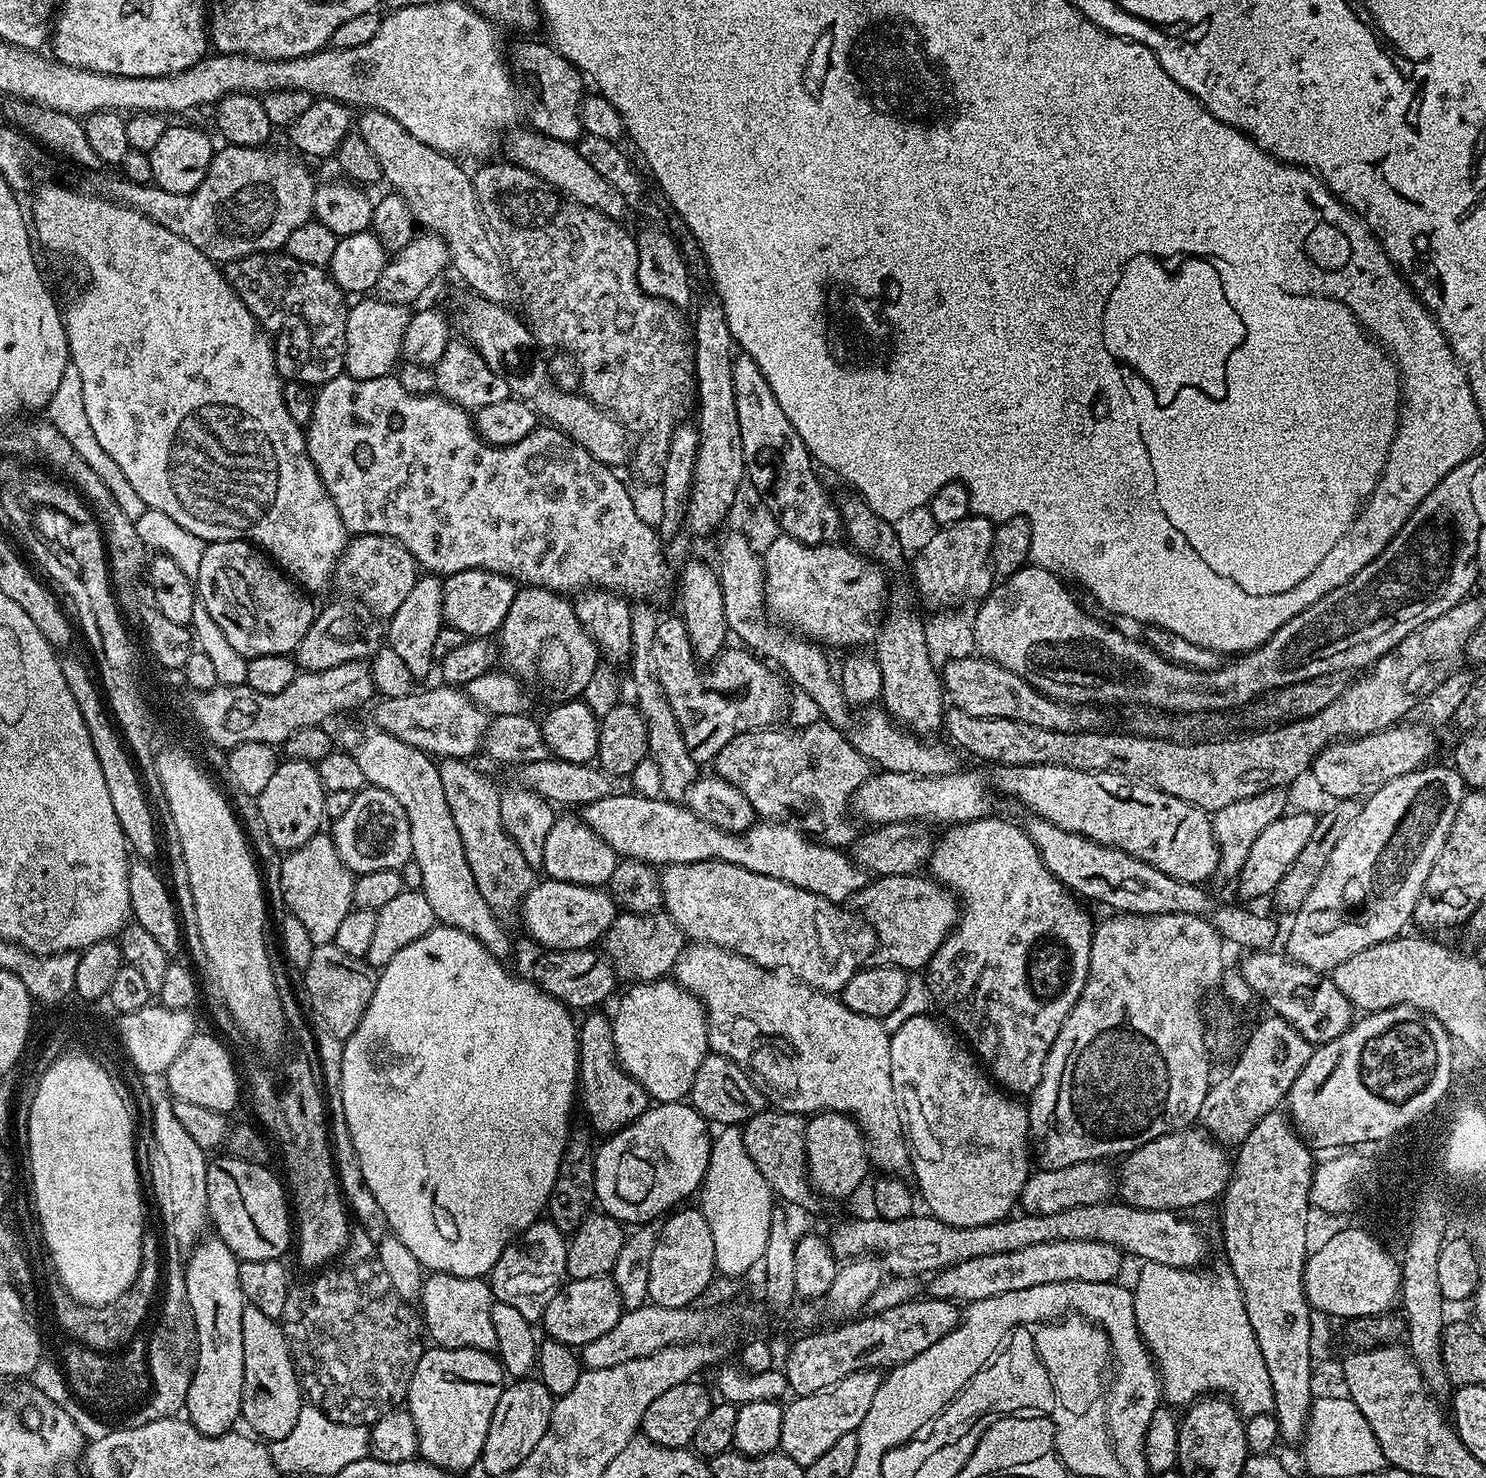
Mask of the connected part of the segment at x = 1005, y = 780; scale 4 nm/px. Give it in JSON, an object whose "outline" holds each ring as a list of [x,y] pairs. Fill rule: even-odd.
{"outline":[[[1049,764],[996,766],[991,771],[992,784],[1002,795],[1017,800],[1022,807],[1029,808],[1032,816],[1041,816],[1046,822],[1054,822],[1054,826],[1062,830],[1122,850],[1162,870],[1162,874],[1170,874],[1170,878],[1178,878],[1182,882],[1203,885],[1204,880],[1217,875],[1220,867],[1220,852],[1216,849],[1209,813],[1202,808],[1187,804],[1182,798],[1174,798],[1170,794],[1159,792],[1149,784],[1133,782],[1122,774],[1070,770],[1070,766]]]}

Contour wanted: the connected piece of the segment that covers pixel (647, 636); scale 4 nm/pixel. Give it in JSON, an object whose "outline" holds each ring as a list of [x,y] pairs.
{"outline":[[[640,602],[632,608],[630,618],[630,634],[632,635],[632,688],[636,691],[634,703],[636,709],[642,714],[646,722],[648,735],[648,754],[650,759],[658,762],[658,770],[662,777],[662,797],[665,800],[680,802],[684,800],[686,790],[696,780],[698,766],[690,756],[685,740],[685,733],[678,726],[678,718],[674,718],[674,710],[670,710],[666,694],[656,677],[656,669],[652,658],[654,646],[654,630],[658,623],[658,615],[652,608],[647,608],[647,603]]]}

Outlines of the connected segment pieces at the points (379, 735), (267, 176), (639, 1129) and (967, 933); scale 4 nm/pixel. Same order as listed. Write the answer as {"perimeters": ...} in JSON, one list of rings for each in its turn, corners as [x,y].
{"perimeters":[[[[375,726],[352,728],[338,736],[338,744],[348,751],[354,762],[358,762],[365,785],[387,788],[406,810],[406,818],[410,818],[412,860],[414,867],[422,870],[422,891],[426,902],[434,909],[437,921],[445,928],[457,928],[470,934],[486,946],[491,956],[504,958],[512,948],[508,932],[490,906],[486,906],[482,894],[478,894],[478,886],[474,886],[474,876],[470,874],[470,864],[466,862],[462,840],[458,838],[458,828],[446,806],[437,761],[427,752],[406,746],[406,742],[398,742],[394,734],[386,734],[386,730]]],[[[224,146],[221,152],[219,149],[213,155],[206,178],[202,178],[202,182],[190,194],[170,194],[155,186],[130,184],[123,178],[102,181],[98,192],[105,200],[115,200],[117,204],[138,210],[146,218],[166,226],[166,230],[186,238],[190,246],[202,250],[214,261],[227,262],[259,252],[275,252],[285,247],[287,238],[298,226],[313,219],[312,203],[317,181],[312,180],[306,165],[300,164],[296,172],[288,172],[288,164],[282,157],[272,157],[264,151],[268,150],[263,147]]],[[[677,1102],[650,1106],[633,1124],[621,1132],[613,1132],[603,1141],[604,1145],[600,1149],[597,1147],[594,1152],[596,1200],[599,1207],[625,1225],[639,1226],[655,1221],[655,1216],[663,1217],[677,1206],[683,1205],[687,1201],[684,1199],[692,1191],[693,1195],[704,1183],[712,1149],[712,1136],[708,1128],[710,1129],[709,1121],[691,1103]]],[[[992,819],[971,820],[965,824],[951,825],[945,831],[948,833],[941,840],[939,837],[935,841],[930,861],[931,879],[937,880],[938,883],[943,884],[946,888],[951,888],[956,893],[962,905],[962,911],[955,928],[942,942],[942,946],[938,946],[938,950],[932,955],[932,961],[926,969],[926,979],[933,1005],[944,1011],[945,1017],[943,1016],[943,1019],[967,1041],[971,1051],[982,1061],[987,1075],[1001,1089],[1007,1090],[1009,1093],[1024,1092],[1024,1094],[1030,1094],[1036,1089],[1042,1078],[1046,1054],[1050,1054],[1050,1046],[1054,1046],[1054,1038],[1058,1038],[1058,1030],[1062,1026],[1062,1022],[1066,1022],[1070,1010],[1074,1010],[1074,1006],[1086,986],[1086,978],[1090,970],[1090,946],[1092,945],[1094,920],[1088,917],[1087,910],[1083,908],[1085,905],[1068,891],[1062,881],[1056,878],[1054,874],[1050,874],[1048,867],[1040,861],[1040,855],[1034,846],[1034,842],[1021,825],[1019,828],[1018,825],[1011,824],[1008,820]]]]}

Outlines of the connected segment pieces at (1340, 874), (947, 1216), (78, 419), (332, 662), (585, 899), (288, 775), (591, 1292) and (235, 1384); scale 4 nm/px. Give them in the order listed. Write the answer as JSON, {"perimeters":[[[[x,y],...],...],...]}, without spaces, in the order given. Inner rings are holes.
{"perimeters":[[[[1432,767],[1416,768],[1410,774],[1402,774],[1402,778],[1394,778],[1394,782],[1386,782],[1386,786],[1382,786],[1382,790],[1378,790],[1361,803],[1360,813],[1354,821],[1354,826],[1350,826],[1350,830],[1346,830],[1346,834],[1342,834],[1338,846],[1334,846],[1334,850],[1330,850],[1330,858],[1326,862],[1322,874],[1318,874],[1318,882],[1314,882],[1314,890],[1310,890],[1310,894],[1306,894],[1306,902],[1302,902],[1300,909],[1291,917],[1292,929],[1288,932],[1288,949],[1286,952],[1297,964],[1305,964],[1310,970],[1328,974],[1333,968],[1346,962],[1346,958],[1354,958],[1354,954],[1358,954],[1358,950],[1366,950],[1366,946],[1378,946],[1378,942],[1393,940],[1407,929],[1404,927],[1410,924],[1412,920],[1414,906],[1418,906],[1418,898],[1426,886],[1426,878],[1430,878],[1430,866],[1434,866],[1434,858],[1438,858],[1438,854],[1450,834],[1450,826],[1454,826],[1458,806],[1466,791],[1464,779],[1456,773],[1455,767]]],[[[925,1014],[910,1018],[902,1030],[891,1033],[890,1074],[900,1121],[908,1138],[910,1172],[916,1175],[914,1184],[919,1199],[937,1220],[959,1228],[993,1224],[1005,1219],[1013,1211],[1012,1207],[1017,1207],[1030,1175],[1028,1110],[1001,1091],[986,1075],[977,1057],[939,1019],[930,1017]]],[[[68,363],[66,370],[62,370],[58,390],[54,390],[48,403],[46,418],[51,424],[58,426],[58,430],[70,442],[70,446],[74,446],[74,451],[82,457],[82,462],[86,462],[86,466],[90,466],[90,470],[94,470],[94,474],[98,474],[98,478],[106,482],[110,494],[114,494],[114,502],[118,502],[118,507],[125,512],[126,518],[134,521],[142,518],[145,506],[142,498],[138,498],[138,490],[134,490],[134,486],[126,482],[122,466],[118,466],[118,462],[114,462],[114,458],[110,458],[110,454],[106,454],[102,446],[98,446],[98,438],[95,437],[94,430],[90,430],[90,418],[86,418],[86,406],[82,402],[82,377],[78,374],[78,366]]],[[[340,598],[333,604],[315,613],[312,625],[306,630],[302,642],[296,647],[294,659],[297,669],[305,672],[321,672],[346,662],[368,660],[385,643],[386,636],[382,624],[359,600]]],[[[547,878],[533,884],[518,909],[518,916],[524,919],[525,930],[541,944],[539,947],[554,952],[599,945],[617,915],[618,905],[612,893],[603,887],[578,886]]],[[[281,759],[276,765],[266,790],[255,797],[254,804],[258,818],[264,824],[270,842],[281,853],[287,854],[310,842],[312,836],[321,831],[320,823],[325,823],[324,794],[322,782],[318,778],[318,770],[311,760]]],[[[611,1275],[598,1278],[569,1279],[560,1285],[559,1290],[550,1298],[550,1306],[546,1306],[542,1327],[551,1339],[583,1346],[594,1342],[606,1334],[618,1322],[618,1318],[626,1311],[622,1298],[618,1294],[618,1286],[612,1281]]],[[[219,1238],[201,1239],[187,1253],[184,1264],[186,1295],[190,1309],[193,1310],[194,1322],[197,1323],[197,1368],[194,1370],[193,1382],[190,1383],[189,1398],[186,1407],[186,1419],[199,1432],[207,1436],[222,1436],[233,1431],[235,1420],[241,1419],[242,1386],[244,1385],[244,1355],[242,1354],[242,1314],[246,1301],[242,1286],[238,1282],[240,1261]]]]}

